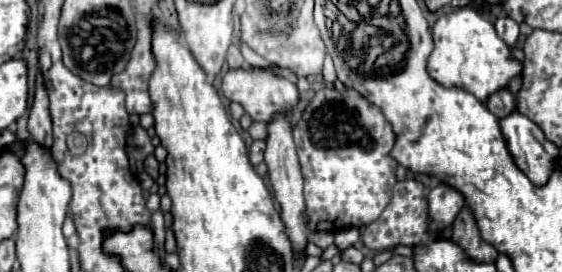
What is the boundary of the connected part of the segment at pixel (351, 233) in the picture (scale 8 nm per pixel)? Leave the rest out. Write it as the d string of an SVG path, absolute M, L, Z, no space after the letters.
M344 228L344 230L338 230L336 232L336 246L338 246L338 250L346 250L346 248L350 248L350 246L354 246L356 242L360 240L360 230L358 228Z

